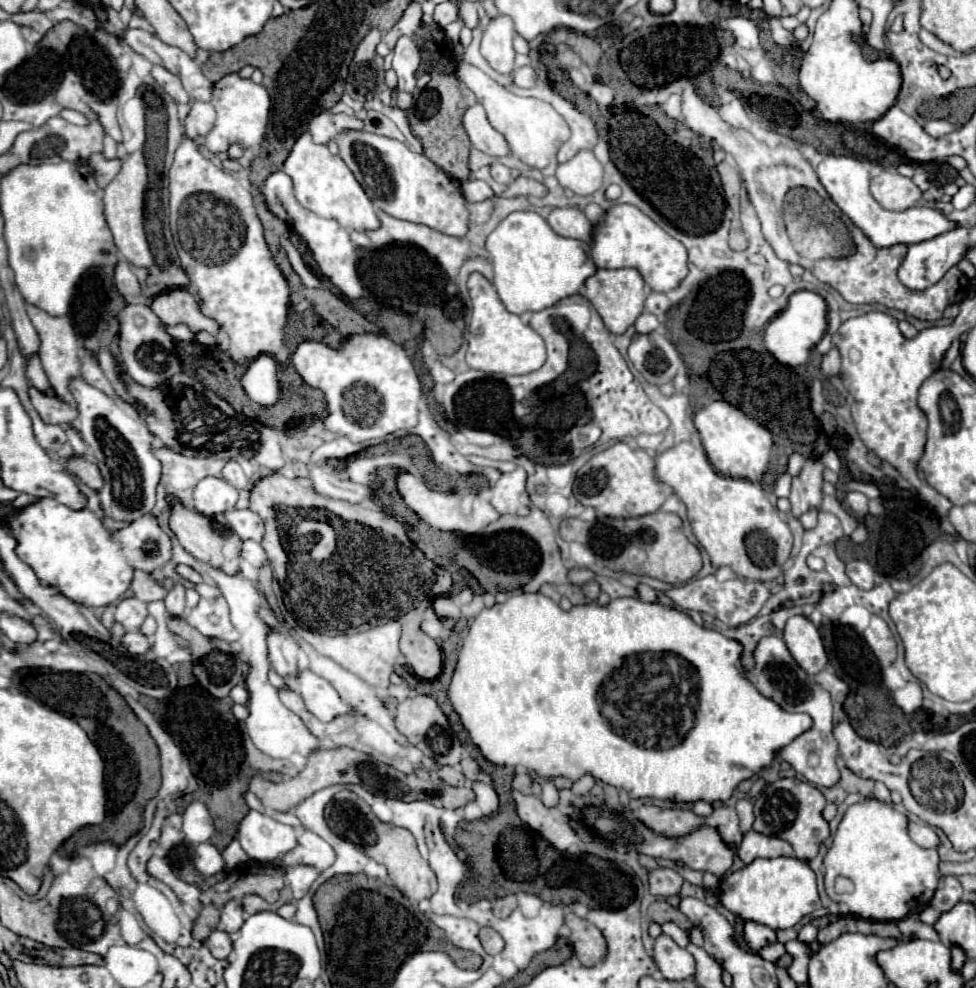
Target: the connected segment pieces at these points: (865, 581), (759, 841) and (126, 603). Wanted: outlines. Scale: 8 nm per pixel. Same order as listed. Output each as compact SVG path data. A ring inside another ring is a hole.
M850 561L846 565L846 573L850 581L860 589L872 589L876 587L876 571L868 561Z
M748 831L738 847L738 857L744 863L752 863L754 859L774 859L774 857L790 857L792 847L784 839L768 837L756 831Z
M130 597L130 599L122 599L116 607L116 621L124 625L126 631L138 631L140 625L144 623L148 611L146 611L146 603L136 599L136 597Z

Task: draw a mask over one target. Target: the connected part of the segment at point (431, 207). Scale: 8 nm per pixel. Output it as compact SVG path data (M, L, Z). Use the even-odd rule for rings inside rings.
M342 131L334 141L342 161L350 167L378 209L404 221L428 225L446 235L464 235L468 231L468 209L460 185L426 155L410 151L400 141L368 131Z

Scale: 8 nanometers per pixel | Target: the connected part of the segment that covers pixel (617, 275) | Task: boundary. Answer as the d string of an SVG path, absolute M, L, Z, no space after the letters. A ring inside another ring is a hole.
M598 269L596 275L586 279L586 293L584 297L594 305L598 315L602 317L606 329L610 333L622 335L628 327L634 325L634 321L640 317L644 311L644 301L646 301L646 289L644 289L644 279L638 275L634 269Z

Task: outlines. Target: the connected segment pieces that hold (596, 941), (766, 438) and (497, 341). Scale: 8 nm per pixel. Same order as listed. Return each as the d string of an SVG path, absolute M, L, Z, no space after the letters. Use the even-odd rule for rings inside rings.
M574 913L566 915L566 925L572 931L570 941L572 941L574 955L578 957L578 961L584 967L596 965L606 955L606 941L602 933L592 923L576 917Z
M715 400L712 406L703 405L696 409L694 415L694 425L700 431L702 445L706 449L710 463L714 463L714 469L722 475L760 481L770 461L772 433L764 429L760 423L756 423L754 419L746 417L740 409L736 409L726 401L720 403L725 403L725 406L718 406L718 400ZM739 444L746 444L746 446L739 446Z
M470 273L468 291L474 305L472 321L468 325L468 353L466 363L472 369L502 375L526 375L540 369L546 361L544 339L522 319L506 311L504 303L498 299L494 285L480 273Z

